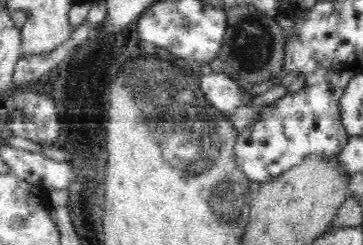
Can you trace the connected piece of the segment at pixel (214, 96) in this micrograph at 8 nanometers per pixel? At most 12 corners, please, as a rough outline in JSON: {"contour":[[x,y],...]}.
{"contour":[[227,74],[198,77],[214,109],[230,115],[243,105],[240,86]]}

